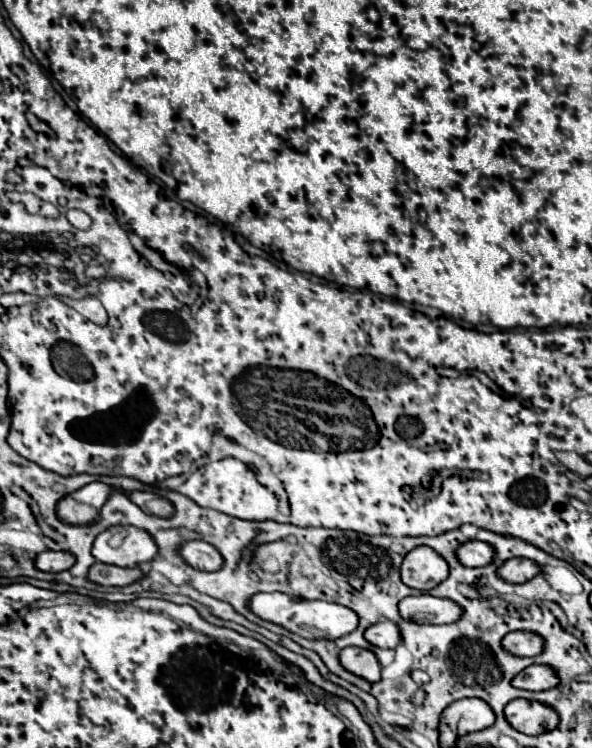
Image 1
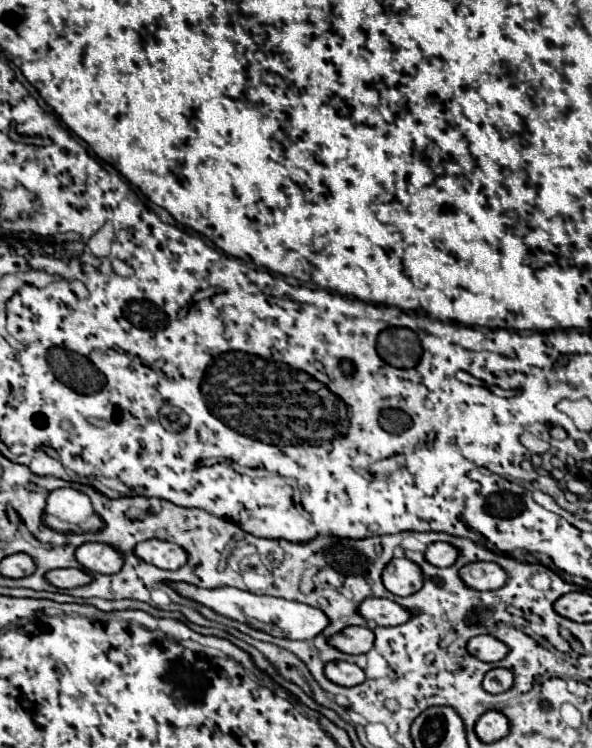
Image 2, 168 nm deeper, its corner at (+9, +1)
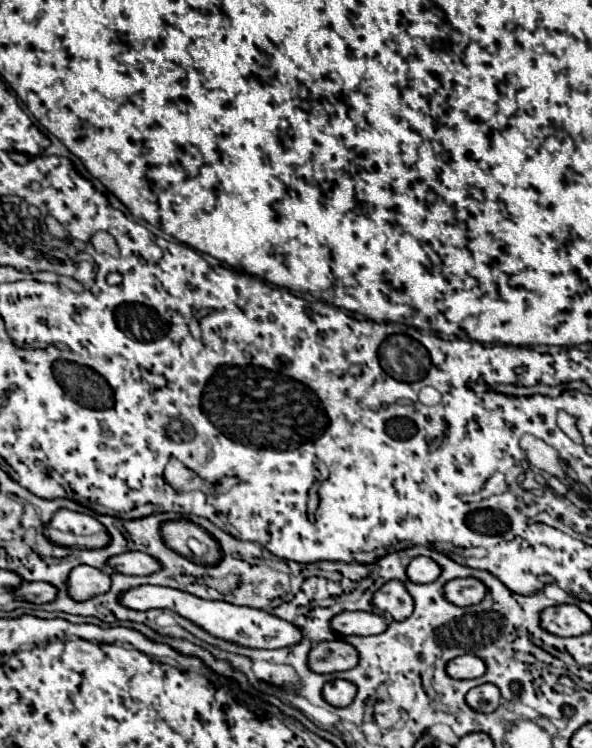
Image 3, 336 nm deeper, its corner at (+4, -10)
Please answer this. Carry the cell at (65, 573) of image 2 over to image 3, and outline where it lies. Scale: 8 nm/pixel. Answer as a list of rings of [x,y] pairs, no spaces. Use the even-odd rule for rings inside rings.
[[[25,582],[13,594],[19,600],[29,600],[29,602],[35,602],[35,604],[45,604],[45,602],[55,600],[59,590],[53,584],[47,584],[47,582]]]

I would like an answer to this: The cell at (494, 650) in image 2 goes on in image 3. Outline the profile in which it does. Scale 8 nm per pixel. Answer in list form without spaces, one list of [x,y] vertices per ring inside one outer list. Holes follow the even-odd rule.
[[[463,654],[449,662],[447,672],[453,678],[479,678],[487,672],[487,664],[483,664],[483,660],[479,660],[479,656]]]

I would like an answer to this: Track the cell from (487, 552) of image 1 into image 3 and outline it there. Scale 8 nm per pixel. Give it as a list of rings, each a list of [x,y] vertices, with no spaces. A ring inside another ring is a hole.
[[[417,556],[413,558],[413,562],[407,566],[407,576],[413,582],[419,584],[427,584],[427,582],[435,582],[439,578],[439,564],[435,564],[435,560],[427,558],[427,556]]]

